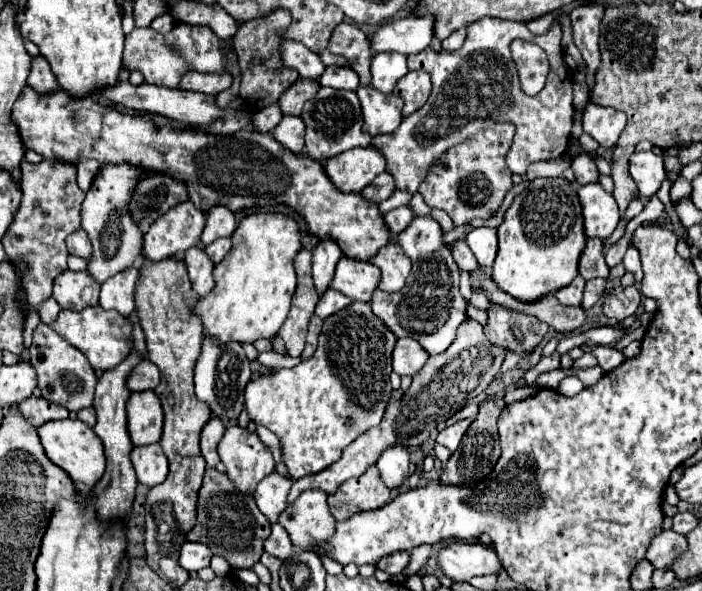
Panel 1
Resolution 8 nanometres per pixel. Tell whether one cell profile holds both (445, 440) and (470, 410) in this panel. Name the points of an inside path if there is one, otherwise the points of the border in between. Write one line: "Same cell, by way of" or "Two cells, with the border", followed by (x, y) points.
Two cells, with the border (448, 426), (452, 426), (452, 424), (456, 424), (456, 422), (460, 422), (460, 420), (466, 420), (466, 418), (472, 418), (473, 420)

